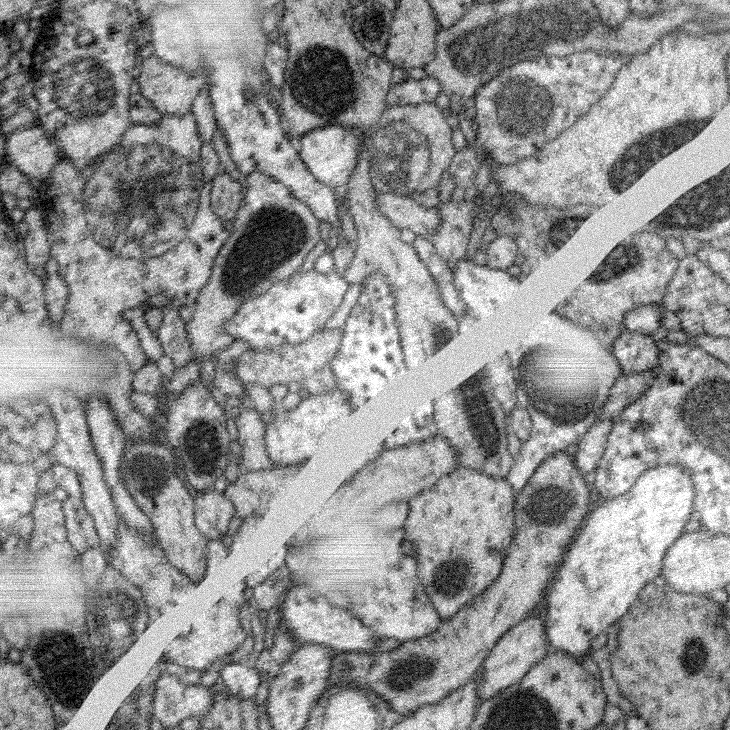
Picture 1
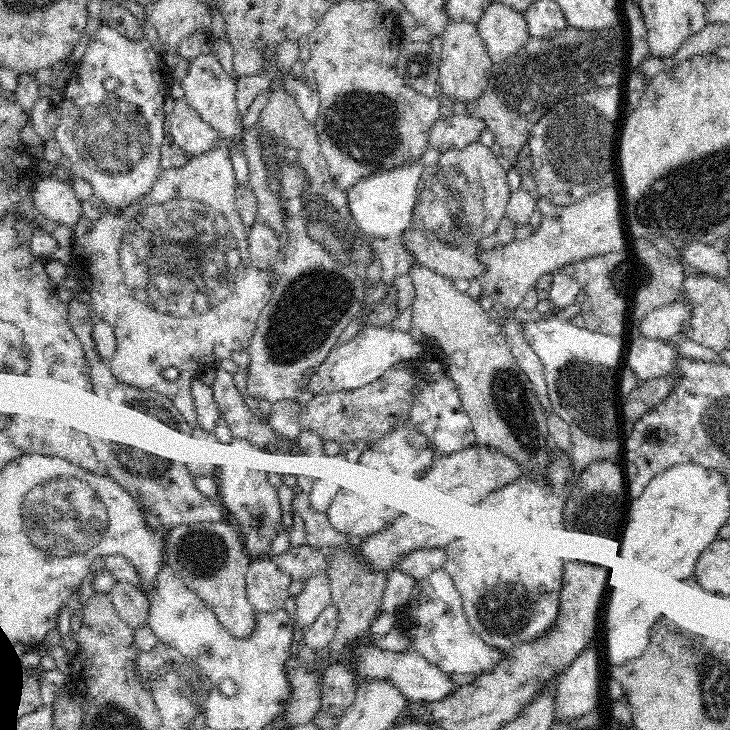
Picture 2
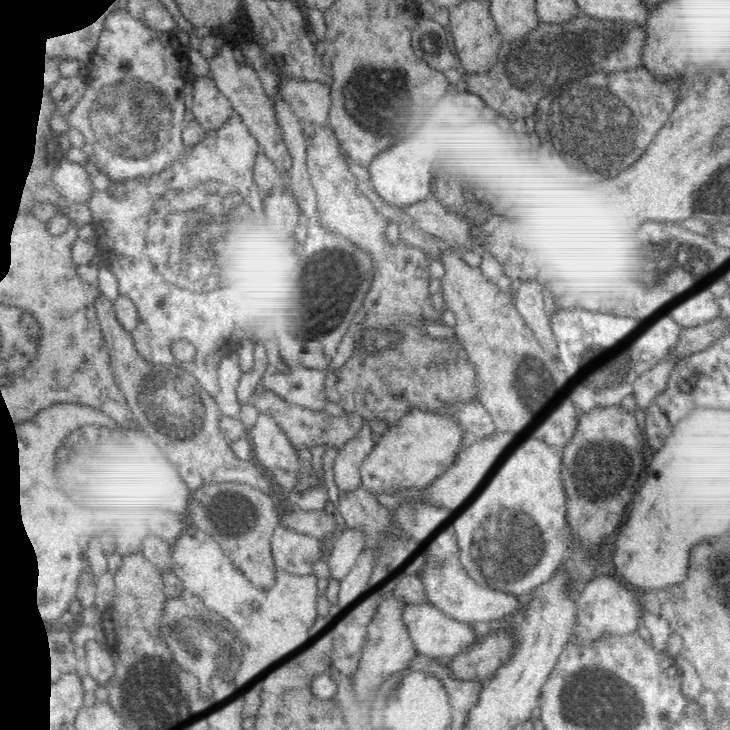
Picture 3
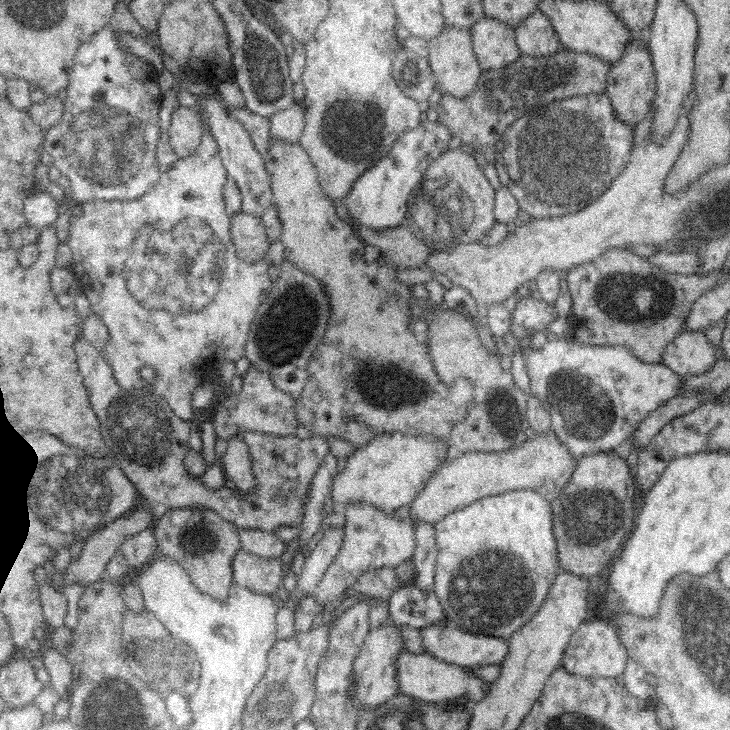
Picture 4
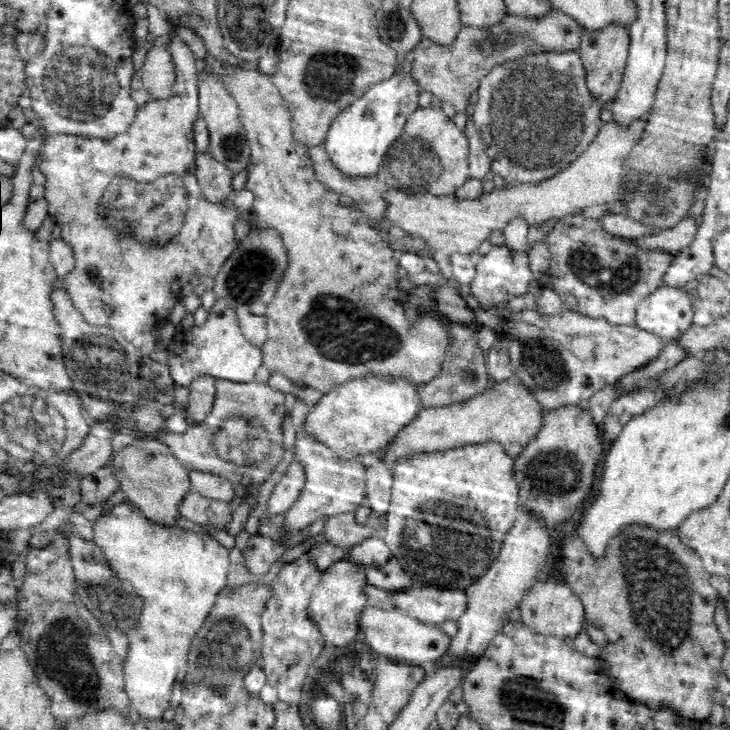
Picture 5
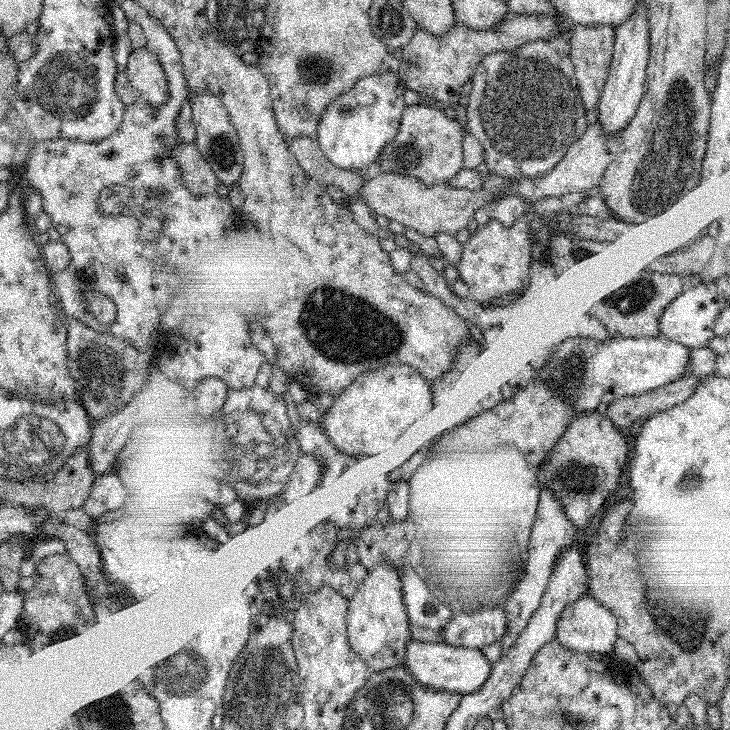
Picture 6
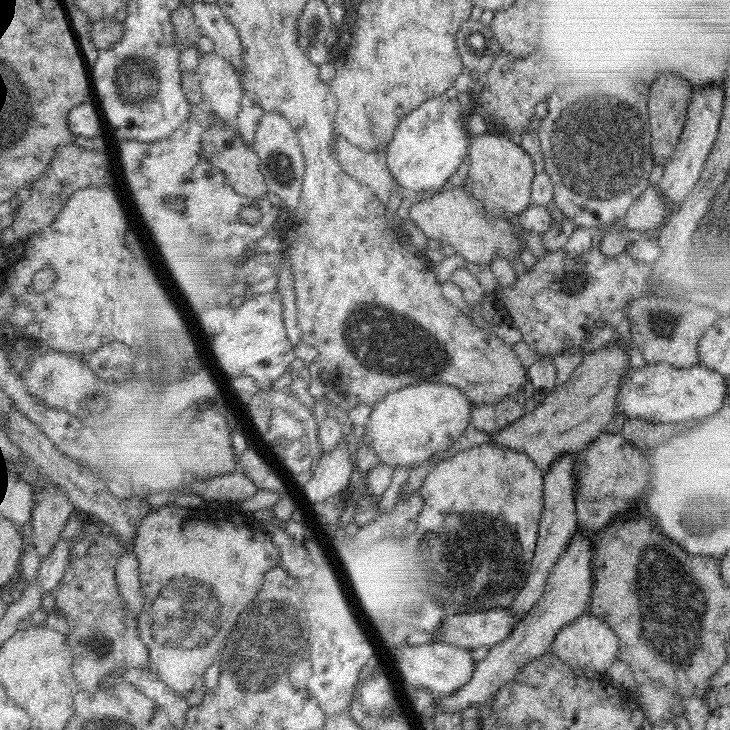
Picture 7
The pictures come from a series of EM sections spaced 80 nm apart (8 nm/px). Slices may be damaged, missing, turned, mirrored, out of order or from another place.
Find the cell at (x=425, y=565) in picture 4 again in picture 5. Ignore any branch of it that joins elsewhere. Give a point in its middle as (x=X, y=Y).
(x=379, y=477)

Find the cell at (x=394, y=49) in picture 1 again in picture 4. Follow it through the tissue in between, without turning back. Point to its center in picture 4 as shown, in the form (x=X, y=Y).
(x=452, y=58)

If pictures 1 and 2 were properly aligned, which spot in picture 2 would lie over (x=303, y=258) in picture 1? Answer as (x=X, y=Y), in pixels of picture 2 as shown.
(x=357, y=317)

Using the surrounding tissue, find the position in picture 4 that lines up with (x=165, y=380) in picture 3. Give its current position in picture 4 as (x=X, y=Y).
(x=136, y=408)

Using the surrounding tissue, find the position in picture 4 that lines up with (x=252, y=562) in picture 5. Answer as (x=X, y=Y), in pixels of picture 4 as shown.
(x=298, y=615)

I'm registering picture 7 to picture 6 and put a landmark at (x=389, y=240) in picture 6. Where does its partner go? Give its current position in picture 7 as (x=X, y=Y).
(x=447, y=270)

